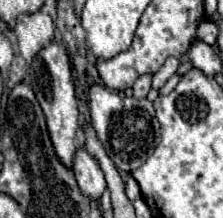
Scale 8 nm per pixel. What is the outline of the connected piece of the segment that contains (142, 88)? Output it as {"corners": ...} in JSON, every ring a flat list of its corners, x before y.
{"corners":[[144,73,144,75,140,75,140,77,136,79,136,83,132,85,136,99,144,99,144,97,148,95,148,91,150,91,150,81,152,81,152,75,150,75,150,73]]}

